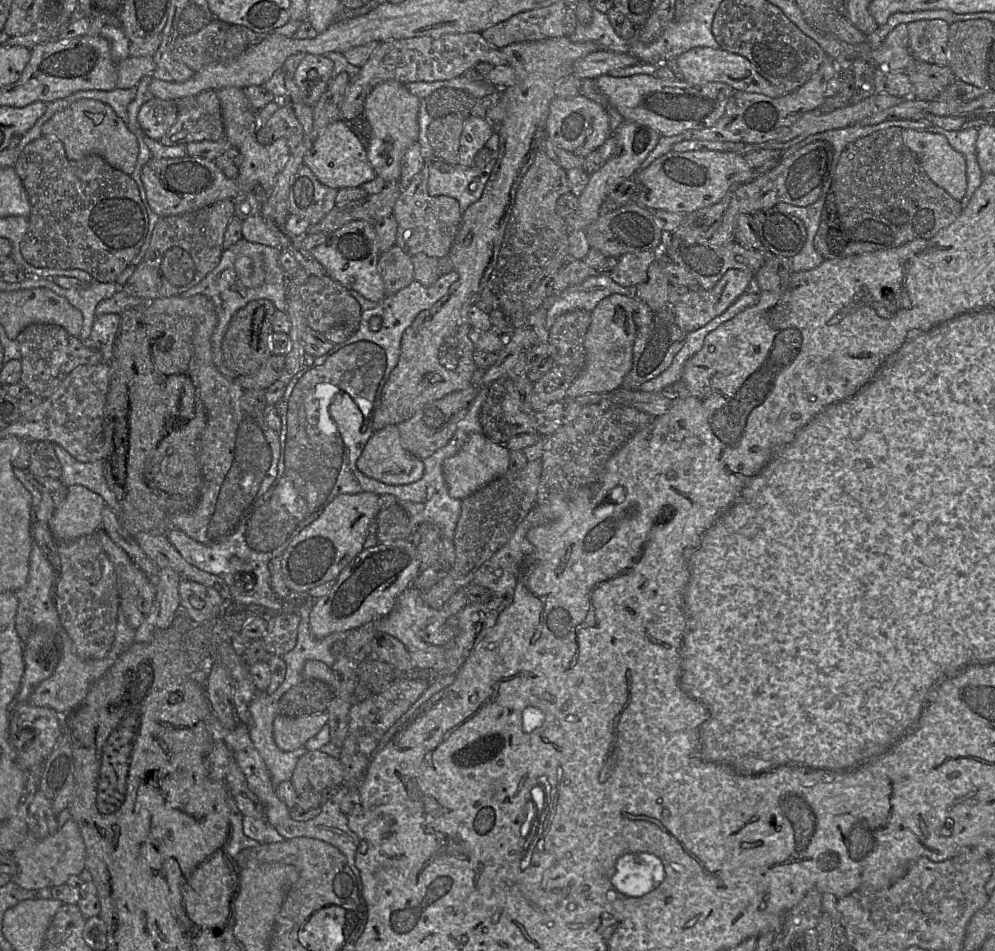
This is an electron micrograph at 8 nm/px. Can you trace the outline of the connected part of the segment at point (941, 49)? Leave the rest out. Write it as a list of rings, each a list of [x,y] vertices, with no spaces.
[[[941,19],[906,24],[912,57],[930,64],[948,65],[949,24]]]

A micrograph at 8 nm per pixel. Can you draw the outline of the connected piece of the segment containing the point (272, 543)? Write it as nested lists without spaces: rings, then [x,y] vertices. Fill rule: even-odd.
[[[451,271],[441,275],[431,286],[426,287],[413,280],[397,293],[385,296],[376,308],[362,311],[357,331],[347,340],[334,345],[326,354],[314,357],[311,366],[301,368],[289,380],[284,395],[274,405],[281,418],[280,456],[274,482],[261,496],[255,499],[240,520],[236,531],[219,544],[207,546],[196,542],[180,530],[168,530],[165,534],[166,538],[189,564],[222,579],[224,575],[233,576],[233,571],[239,570],[234,567],[236,558],[241,563],[262,569],[262,566],[268,566],[272,558],[281,557],[300,531],[313,522],[336,496],[360,492],[394,496],[397,499],[396,503],[407,512],[413,532],[422,523],[432,523],[440,529],[441,539],[446,537],[453,540],[462,500],[452,498],[449,495],[443,477],[442,464],[447,458],[454,456],[472,434],[482,433],[480,412],[487,397],[487,388],[479,390],[478,395],[471,402],[467,414],[459,422],[454,436],[447,445],[423,459],[424,474],[418,481],[406,485],[387,485],[362,474],[356,467],[356,461],[374,432],[370,418],[380,403],[381,392],[385,383],[398,363],[404,331],[420,312],[430,309],[444,297],[450,286],[457,280],[457,272]],[[374,316],[381,318],[381,326],[378,331],[372,331],[369,326],[369,320]]]

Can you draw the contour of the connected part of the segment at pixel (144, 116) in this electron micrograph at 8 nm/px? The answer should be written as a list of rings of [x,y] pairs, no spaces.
[[[153,97],[142,105],[137,120],[146,136],[160,140],[174,124],[176,118],[176,101]]]

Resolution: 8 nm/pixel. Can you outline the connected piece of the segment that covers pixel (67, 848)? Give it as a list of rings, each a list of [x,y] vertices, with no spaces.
[[[72,818],[44,839],[37,839],[31,833],[27,833],[25,839],[11,854],[17,865],[17,873],[12,877],[12,881],[27,890],[63,885],[70,876],[78,876],[86,869],[85,845]]]

